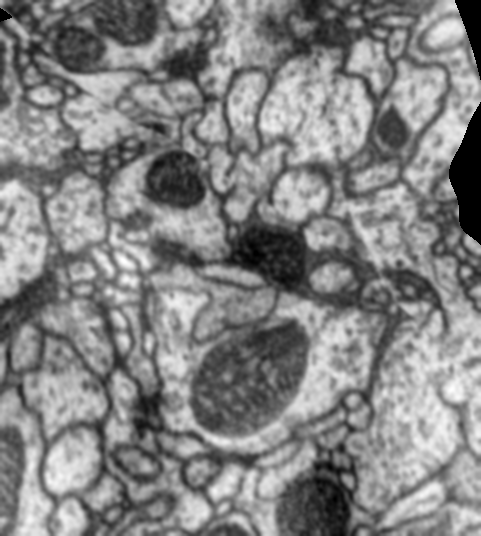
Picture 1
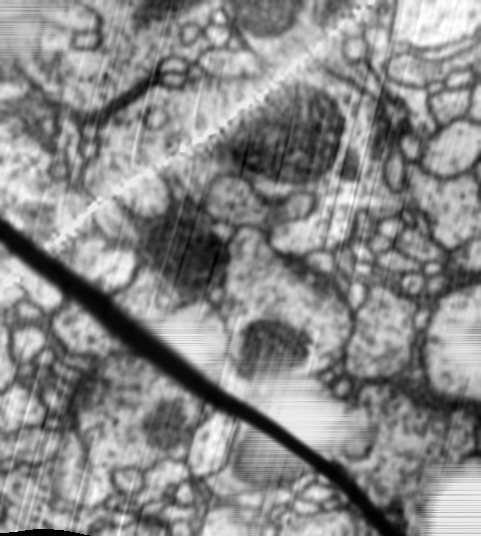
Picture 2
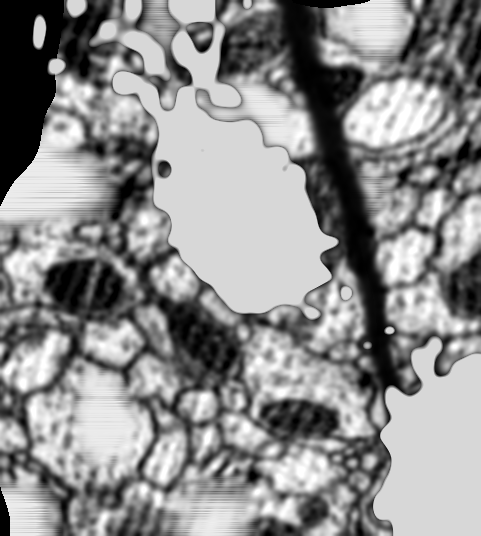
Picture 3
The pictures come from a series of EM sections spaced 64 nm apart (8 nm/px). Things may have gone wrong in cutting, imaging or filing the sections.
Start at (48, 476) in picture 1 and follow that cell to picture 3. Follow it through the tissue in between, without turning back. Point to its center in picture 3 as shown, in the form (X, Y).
(398, 261)

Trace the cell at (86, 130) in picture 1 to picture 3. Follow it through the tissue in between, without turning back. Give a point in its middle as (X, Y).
(304, 471)

